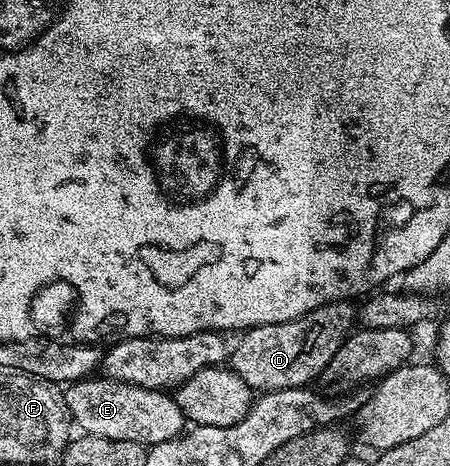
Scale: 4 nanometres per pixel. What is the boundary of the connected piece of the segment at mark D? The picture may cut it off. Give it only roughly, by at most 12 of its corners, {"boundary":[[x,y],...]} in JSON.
{"boundary":[[332,301],[243,330],[230,368],[253,391],[323,374],[358,309]]}

